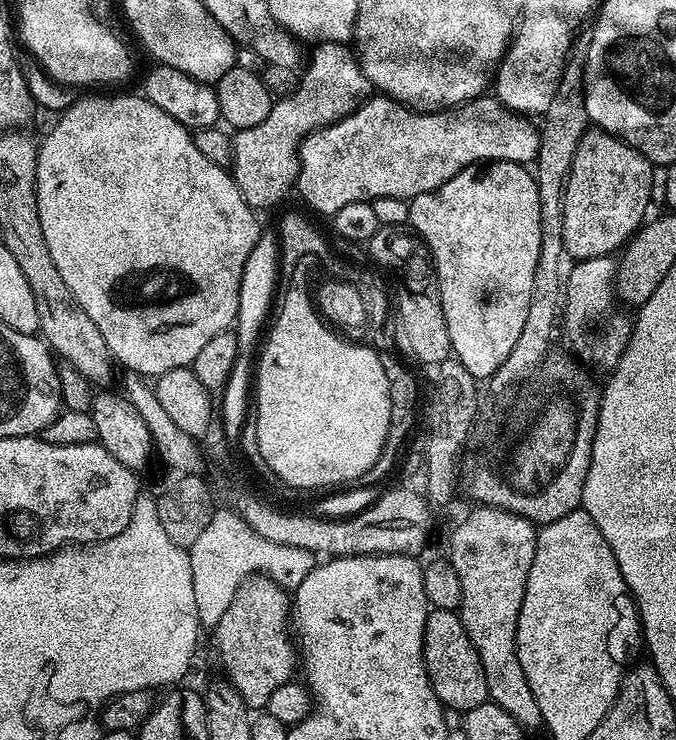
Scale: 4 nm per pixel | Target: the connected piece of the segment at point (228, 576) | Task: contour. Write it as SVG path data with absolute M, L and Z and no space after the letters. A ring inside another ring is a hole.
M217 509L208 526L189 548L194 600L201 627L213 628L225 614L241 585L256 575L267 577L285 591L295 591L315 567L314 554L296 546L285 546L252 531L235 510Z

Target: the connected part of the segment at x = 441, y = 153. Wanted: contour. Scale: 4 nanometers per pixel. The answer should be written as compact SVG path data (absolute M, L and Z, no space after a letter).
M376 94L365 100L359 108L355 108L348 116L343 116L340 120L333 121L332 124L325 124L305 136L300 143L298 151L300 155L300 172L296 175L294 188L297 193L300 191L301 198L314 211L321 212L324 218L331 218L335 212L342 210L342 206L350 206L350 202L362 202L363 200L371 202L378 198L402 198L403 200L411 201L413 196L426 194L430 190L442 186L447 180L454 178L454 174L458 174L462 169L468 168L477 162L505 160L506 162L514 162L525 166L531 165L535 161L538 154L538 146L540 145L540 134L537 125L532 123L533 121L529 117L519 112L512 112L505 104L501 104L499 100L488 94L477 96L475 100L469 100L468 103L460 105L459 108L446 108L442 112L417 112L383 94Z

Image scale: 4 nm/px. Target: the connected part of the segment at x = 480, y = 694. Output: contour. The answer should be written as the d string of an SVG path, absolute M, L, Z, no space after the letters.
M432 608L424 627L424 665L430 678L430 686L445 709L452 708L457 714L474 710L474 706L489 703L486 690L486 674L474 650L474 642L466 634L460 621L459 611L451 612L441 608Z

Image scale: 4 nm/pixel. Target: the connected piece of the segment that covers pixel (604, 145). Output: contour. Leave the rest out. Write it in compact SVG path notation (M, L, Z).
M589 127L582 142L578 142L578 150L570 166L570 178L566 182L564 191L562 238L566 240L566 250L573 261L619 253L640 231L649 215L648 208L650 209L652 204L650 182L653 167L651 160L647 160L641 152L634 150L634 146L630 146L626 141L610 135L609 132L603 132L601 128Z

